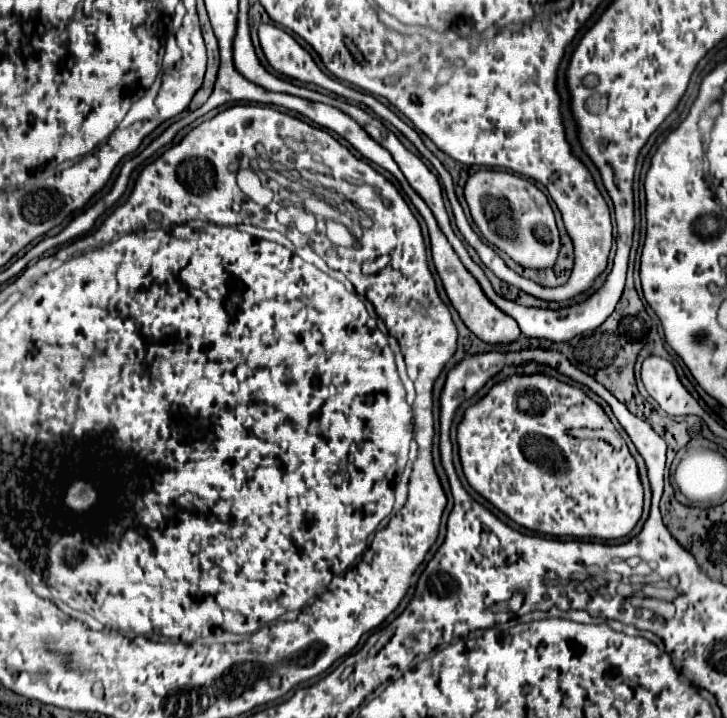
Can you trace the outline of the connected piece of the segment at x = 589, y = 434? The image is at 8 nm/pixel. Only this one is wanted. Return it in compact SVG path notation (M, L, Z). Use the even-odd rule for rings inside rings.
M546 375L506 377L482 401L466 409L464 421L458 425L458 445L468 483L512 521L530 531L610 541L628 535L642 515L642 483L624 439L598 403L586 397L582 389L558 379ZM598 433L610 433L612 443L600 439Z

